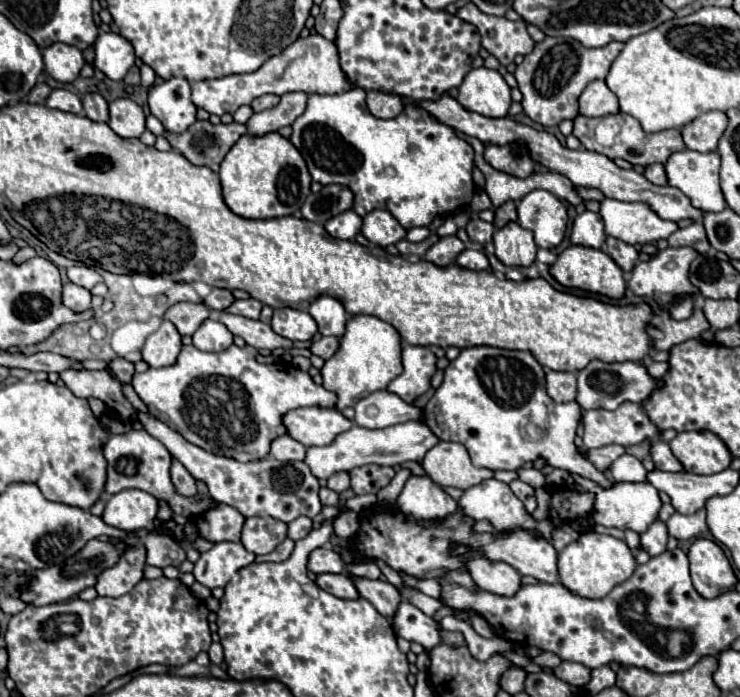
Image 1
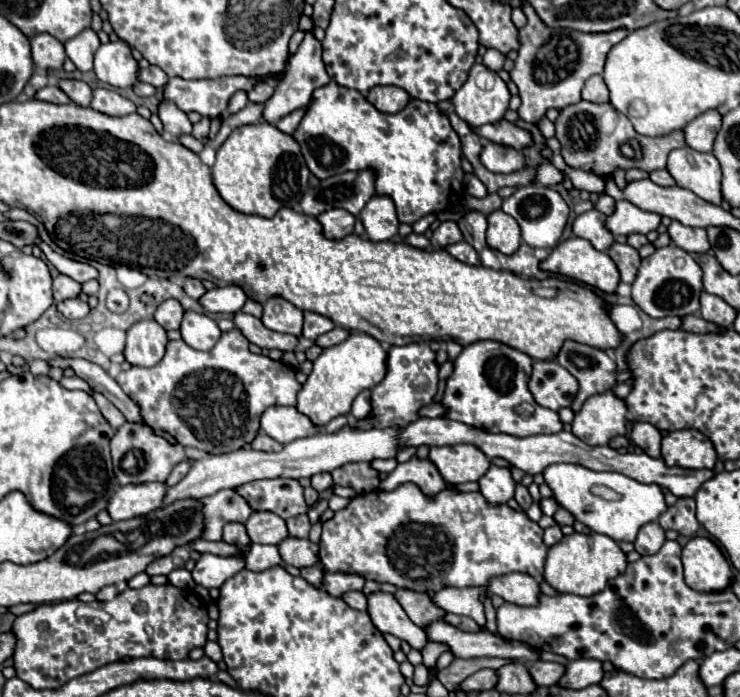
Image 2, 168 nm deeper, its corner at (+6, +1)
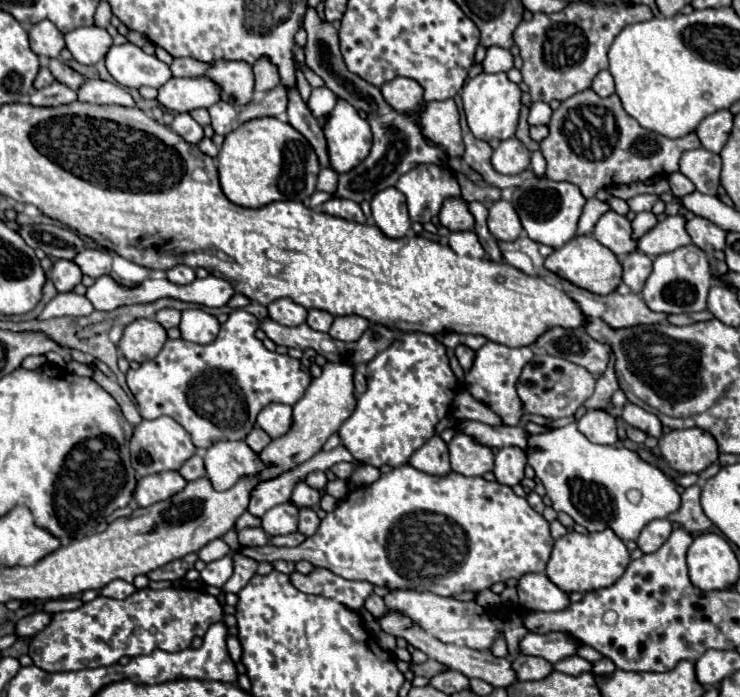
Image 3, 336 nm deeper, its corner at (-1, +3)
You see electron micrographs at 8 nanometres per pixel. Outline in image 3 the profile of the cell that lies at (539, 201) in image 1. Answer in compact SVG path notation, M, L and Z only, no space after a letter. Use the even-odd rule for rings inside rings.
M545 176L523 182L519 188L513 190L513 200L511 200L527 236L551 248L561 248L577 234L577 222L579 222L585 202L587 200L579 192L577 184L555 182L555 180L547 180Z

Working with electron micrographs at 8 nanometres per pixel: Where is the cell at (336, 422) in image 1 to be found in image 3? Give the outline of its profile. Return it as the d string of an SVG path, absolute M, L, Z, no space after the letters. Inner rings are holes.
M269 404L257 416L257 426L263 428L271 438L283 436L291 426L291 406Z

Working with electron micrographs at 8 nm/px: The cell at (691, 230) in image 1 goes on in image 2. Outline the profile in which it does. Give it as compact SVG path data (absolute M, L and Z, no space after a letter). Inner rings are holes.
M672 222L668 226L668 234L672 238L672 242L676 246L680 246L682 250L694 254L694 252L708 252L710 246L706 244L706 230L704 228L692 228L692 226L684 226L680 222Z

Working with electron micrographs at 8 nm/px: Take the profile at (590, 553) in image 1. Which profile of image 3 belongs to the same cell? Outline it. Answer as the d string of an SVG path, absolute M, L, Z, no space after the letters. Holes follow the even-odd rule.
M611 530L593 534L567 532L559 540L555 540L551 558L547 562L547 576L563 592L591 592L615 584L623 576L629 560L629 550Z

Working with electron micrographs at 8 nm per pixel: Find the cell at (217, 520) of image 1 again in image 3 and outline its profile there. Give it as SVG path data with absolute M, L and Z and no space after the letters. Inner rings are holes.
M243 528L239 532L239 544L241 546L255 548L255 546L265 546L267 542L269 542L269 538L261 528Z

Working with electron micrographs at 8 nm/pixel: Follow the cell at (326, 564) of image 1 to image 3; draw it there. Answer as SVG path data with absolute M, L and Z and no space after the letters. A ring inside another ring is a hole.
M293 532L287 536L271 536L269 540L273 546L299 546L305 540L305 536L301 532Z

